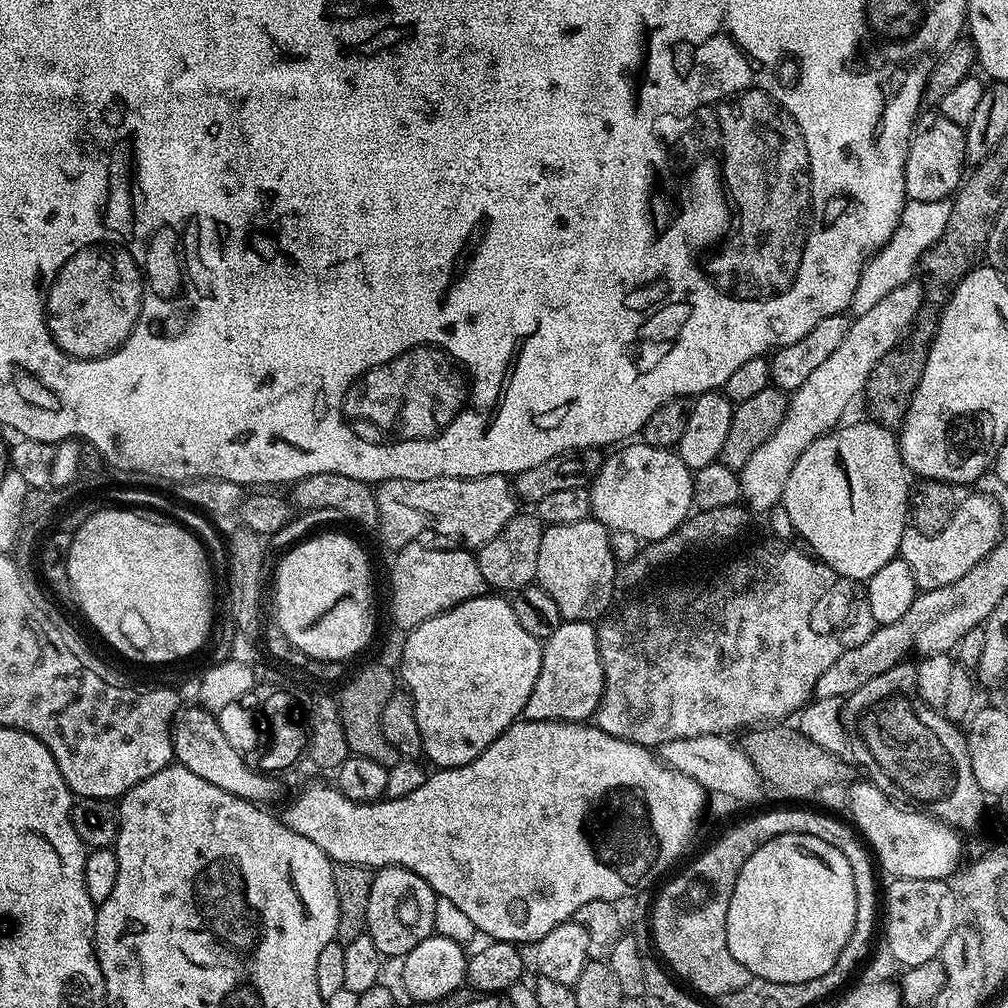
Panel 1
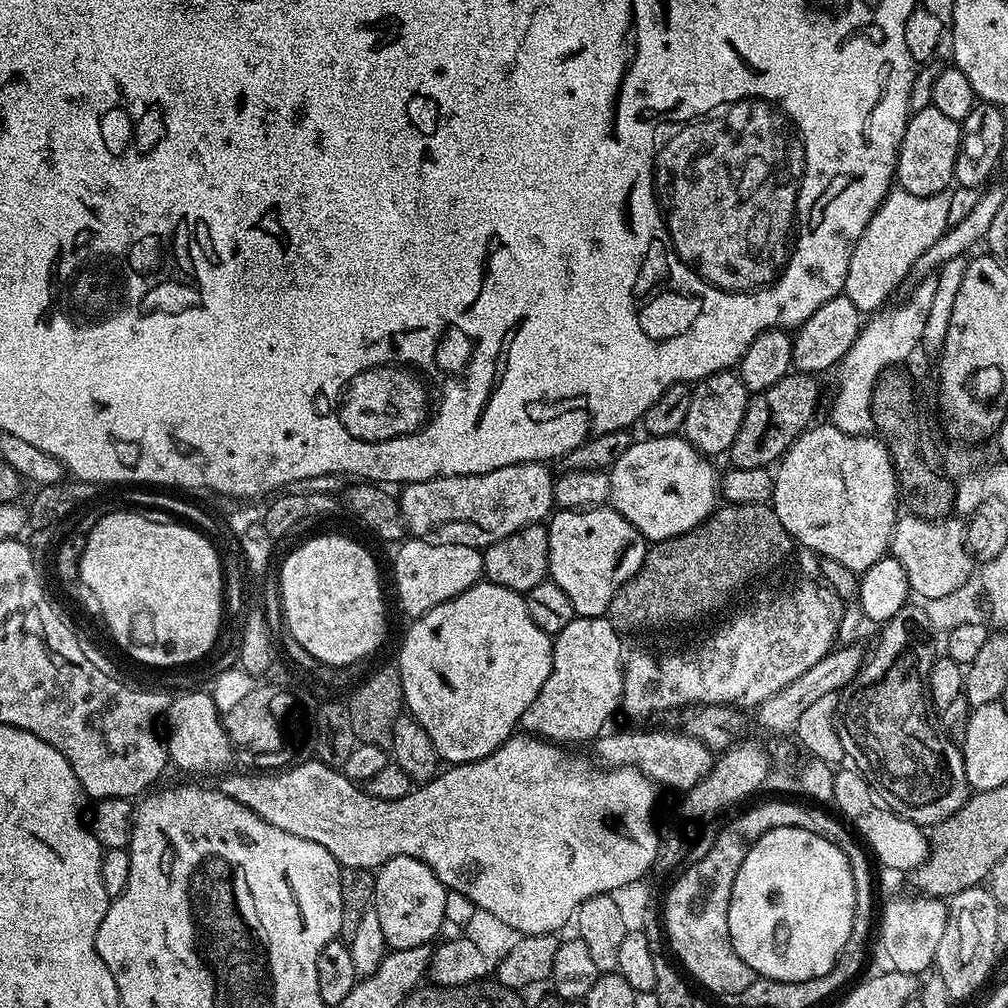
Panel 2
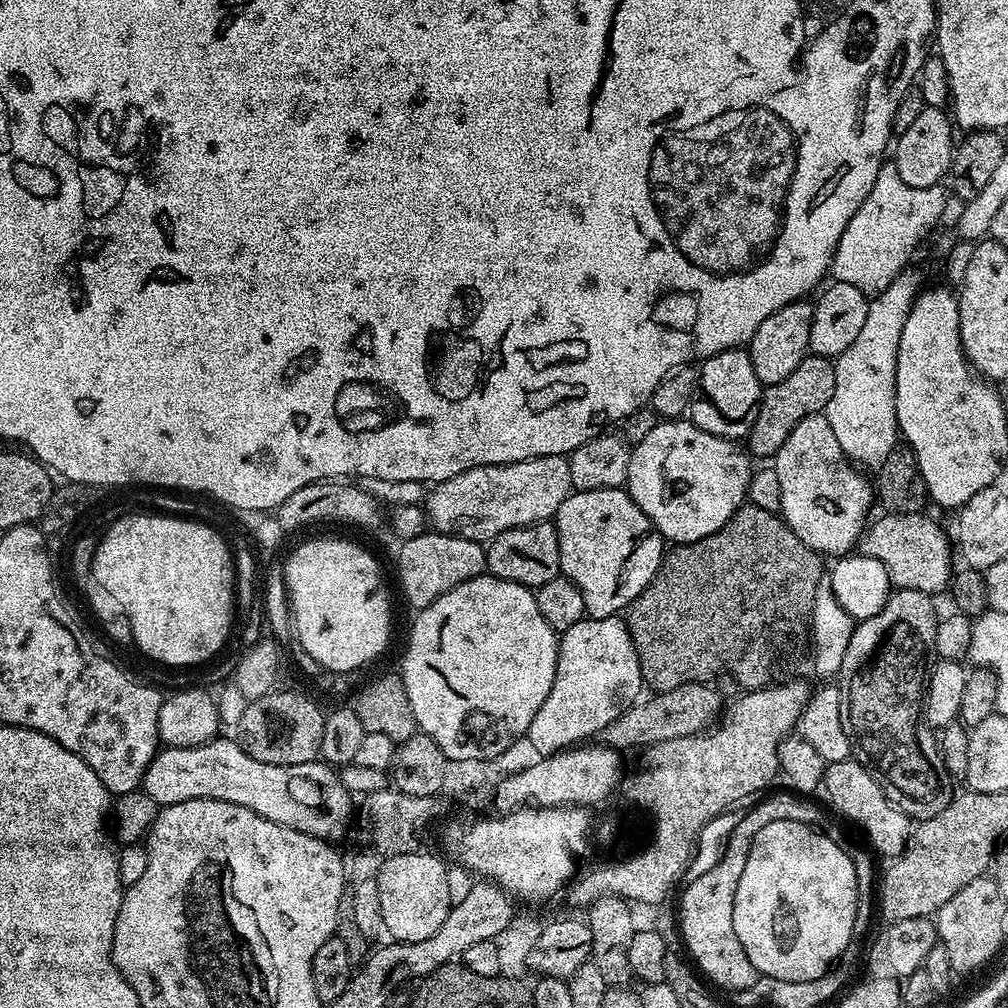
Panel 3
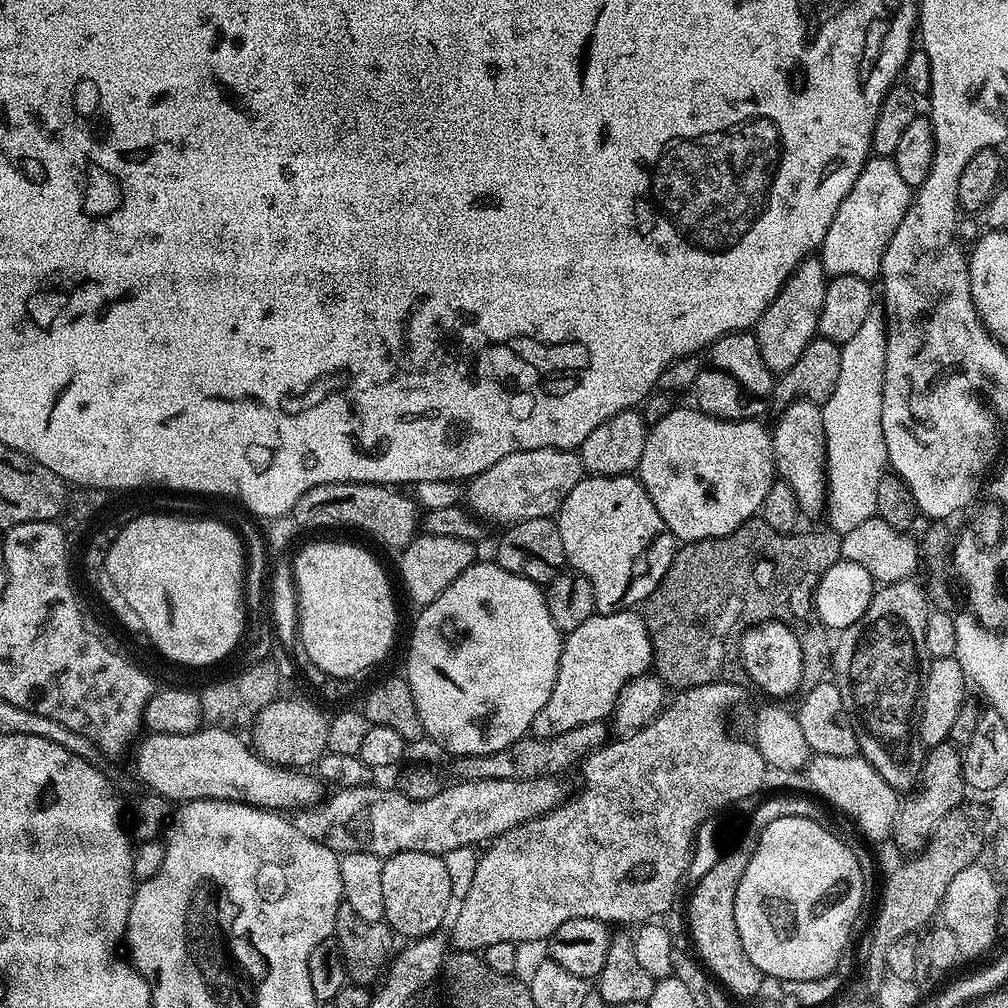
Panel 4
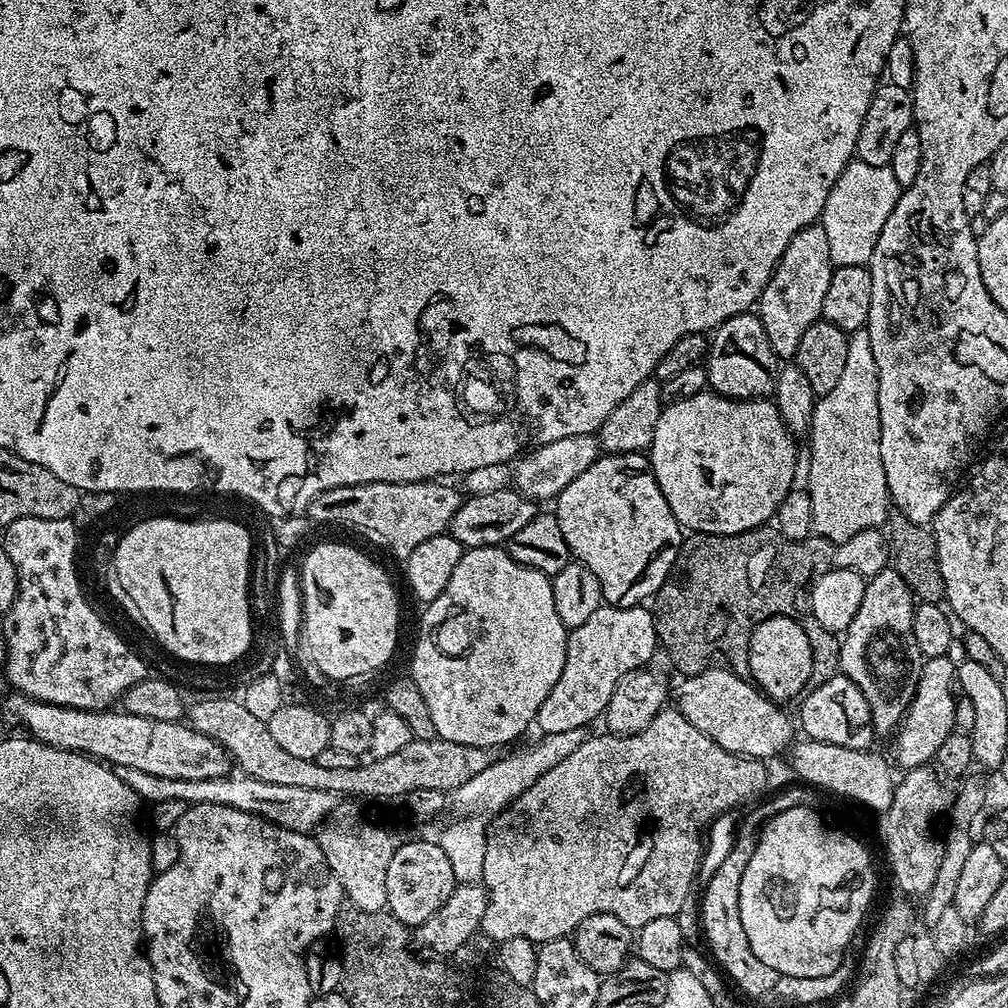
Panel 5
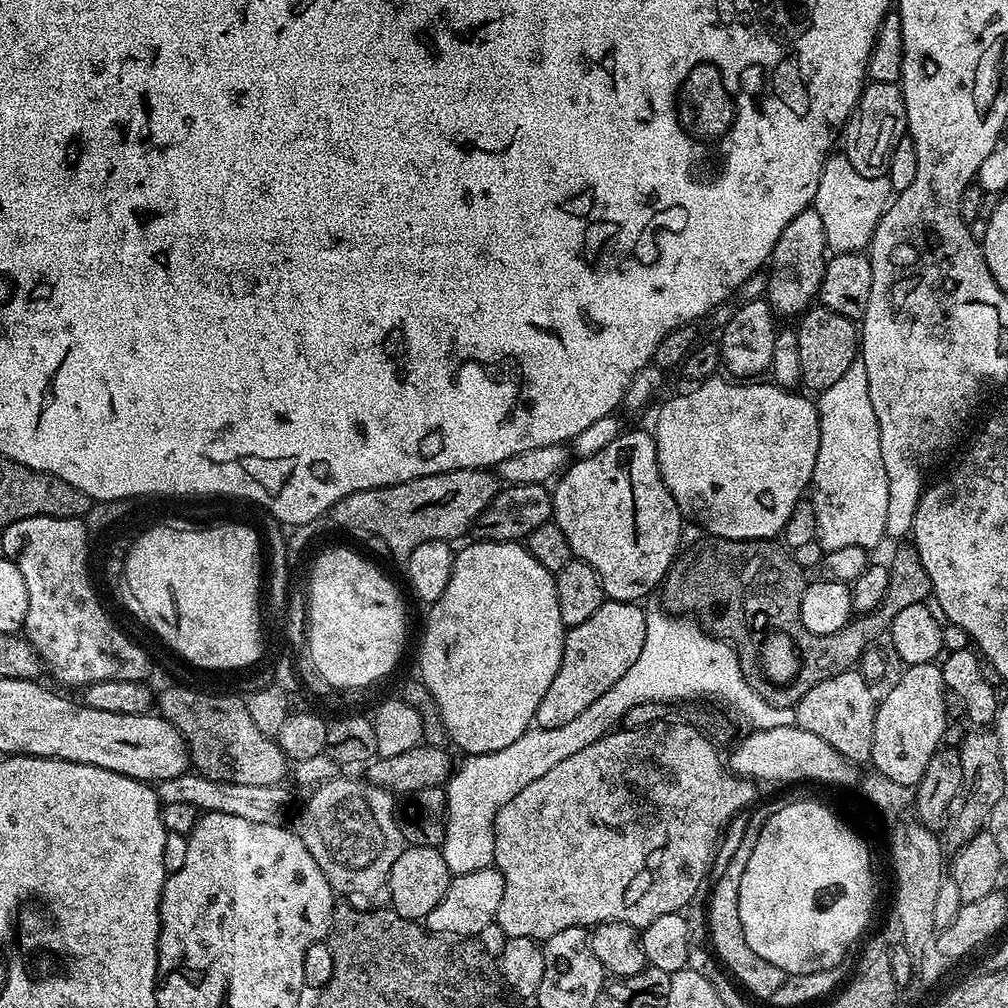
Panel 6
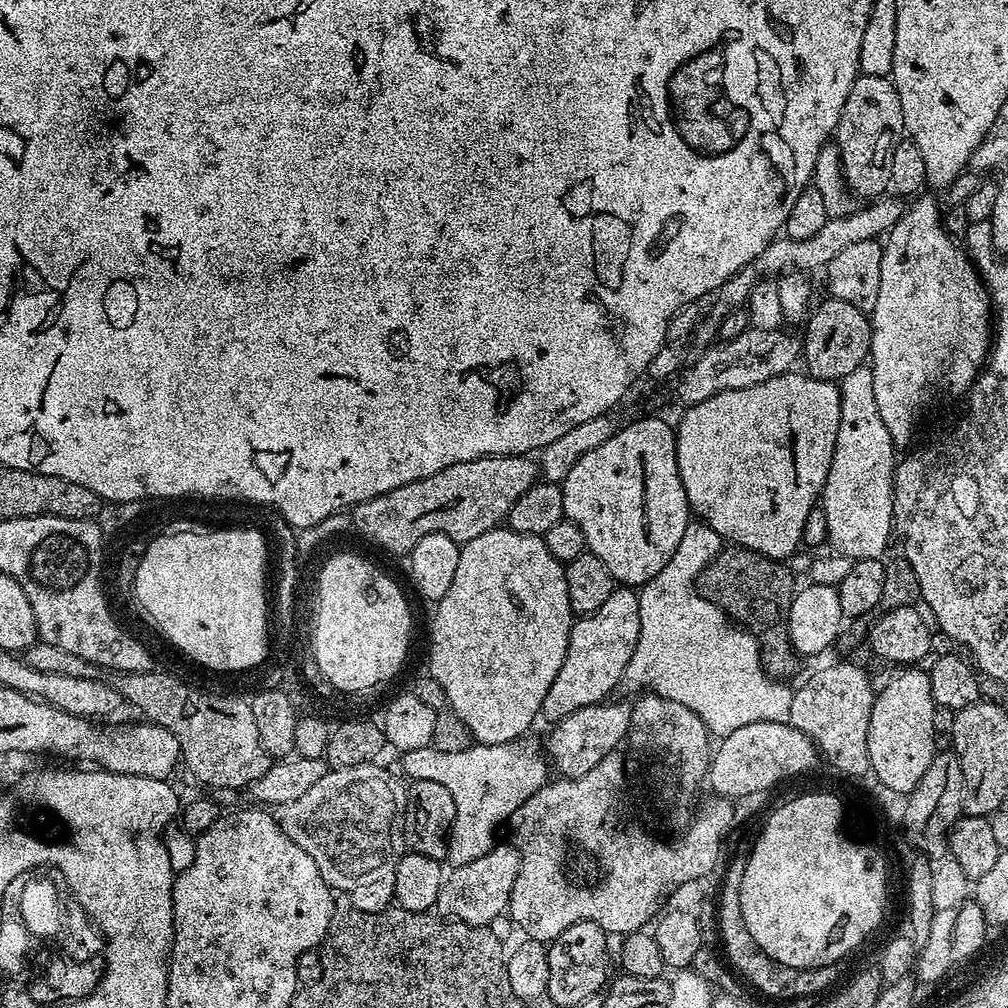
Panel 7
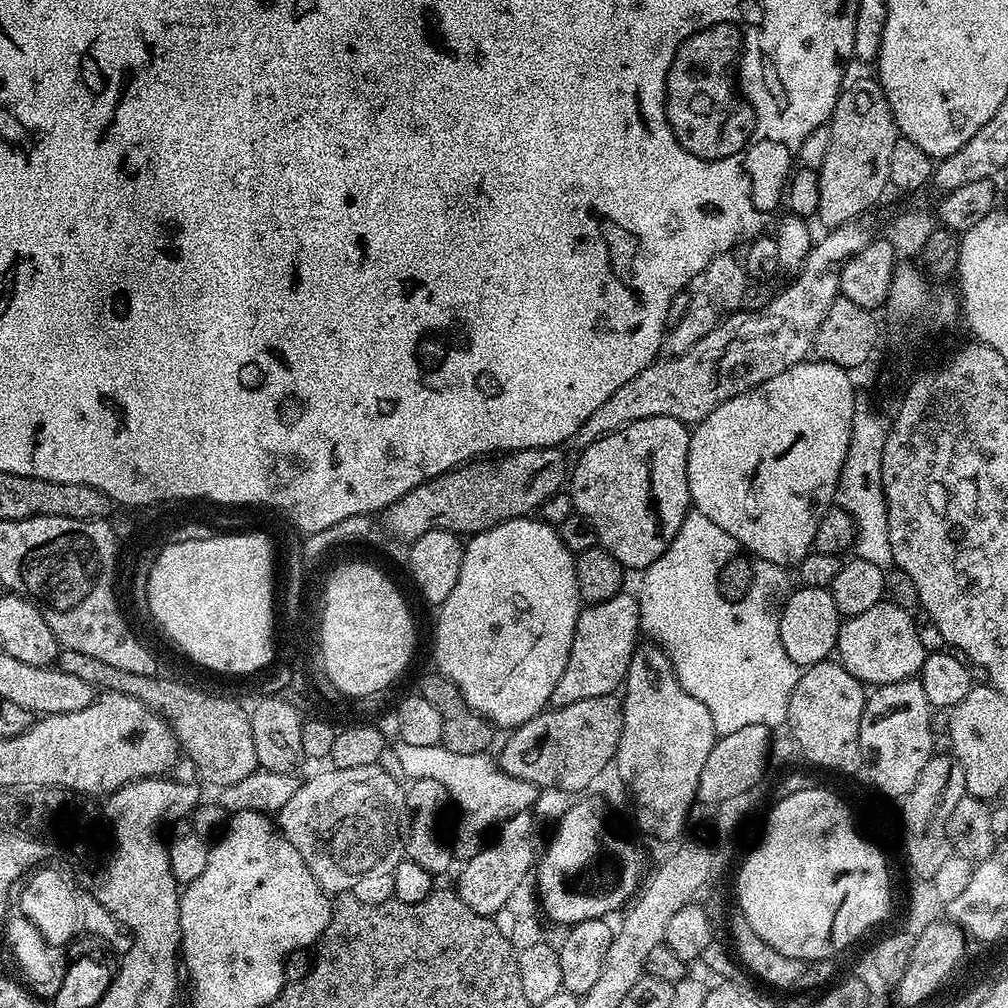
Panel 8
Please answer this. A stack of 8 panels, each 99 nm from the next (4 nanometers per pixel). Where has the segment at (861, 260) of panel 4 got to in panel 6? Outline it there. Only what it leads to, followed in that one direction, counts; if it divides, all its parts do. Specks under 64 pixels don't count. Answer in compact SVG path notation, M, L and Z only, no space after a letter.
M844 153L829 155L819 178L813 208L821 215L825 227L828 249L831 253L865 251L871 243L877 222L884 216L891 203L893 190L885 176L865 178L858 174Z

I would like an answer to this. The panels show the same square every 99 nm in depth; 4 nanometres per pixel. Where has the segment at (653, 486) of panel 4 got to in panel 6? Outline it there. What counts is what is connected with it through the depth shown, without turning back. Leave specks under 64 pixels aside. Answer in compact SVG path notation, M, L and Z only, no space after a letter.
M728 378L720 379L699 381L695 386L689 387L692 388L689 392L684 392L681 396L672 396L661 406L660 413L656 416L656 428L654 427L660 477L670 490L681 513L687 519L689 516L694 523L701 524L706 530L705 533L731 540L772 540L783 533L790 514L794 514L794 506L809 491L812 483L814 462L818 462L820 410L813 401L811 404L806 397L799 396L799 391L782 388L775 382L756 384L760 382L733 382Z

